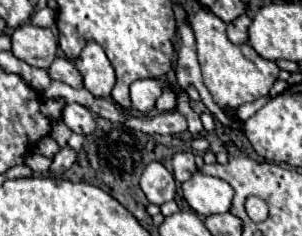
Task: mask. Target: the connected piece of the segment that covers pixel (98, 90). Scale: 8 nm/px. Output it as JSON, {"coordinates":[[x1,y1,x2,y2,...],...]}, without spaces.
{"coordinates":[[87,42,81,56,75,60,75,66,83,74,85,88,97,98,111,98,115,86,115,70,107,60,103,48,97,42]]}

